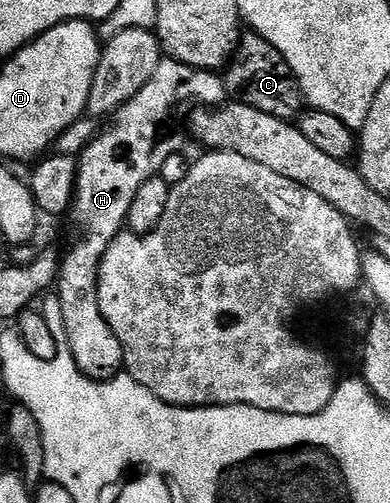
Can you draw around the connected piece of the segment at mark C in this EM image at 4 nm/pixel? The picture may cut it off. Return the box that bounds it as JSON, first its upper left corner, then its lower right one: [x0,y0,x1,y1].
[223,30,303,122]

